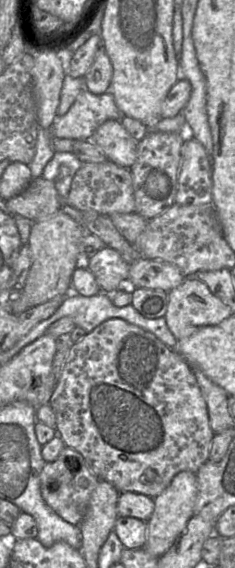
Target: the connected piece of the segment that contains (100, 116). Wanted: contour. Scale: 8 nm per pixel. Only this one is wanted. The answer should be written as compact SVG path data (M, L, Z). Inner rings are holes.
M83 88L67 113L57 117L50 130L53 138L91 140L96 129L105 121L120 121L122 117L111 93L107 91L101 95L95 95Z

